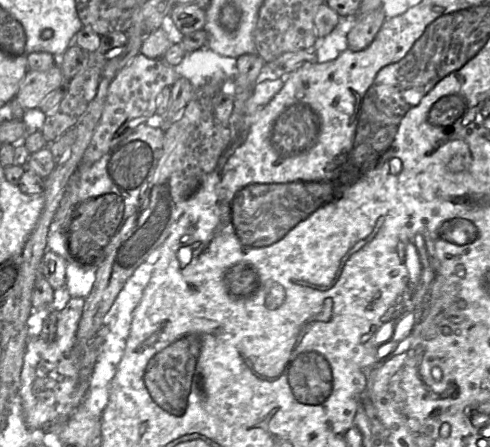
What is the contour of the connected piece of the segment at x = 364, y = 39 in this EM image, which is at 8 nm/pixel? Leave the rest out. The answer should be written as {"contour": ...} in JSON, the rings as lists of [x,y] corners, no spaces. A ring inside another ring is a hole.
{"contour":[[[382,8],[359,15],[347,36],[348,49],[360,51],[368,47],[385,20],[386,15]]]}

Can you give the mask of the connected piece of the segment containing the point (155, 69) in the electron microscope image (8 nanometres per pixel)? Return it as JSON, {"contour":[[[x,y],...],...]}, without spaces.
{"contour":[[[139,53],[129,61],[109,85],[101,118],[77,170],[69,180],[69,186],[75,184],[81,174],[86,173],[95,162],[139,125],[147,123],[157,126],[154,122],[154,116],[157,115],[157,98],[165,87],[171,88],[180,77],[176,69],[163,59],[149,59]]]}

